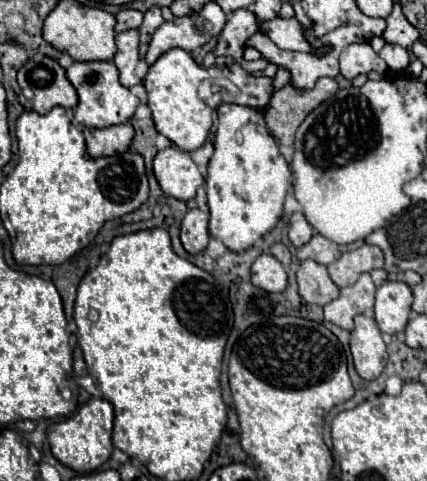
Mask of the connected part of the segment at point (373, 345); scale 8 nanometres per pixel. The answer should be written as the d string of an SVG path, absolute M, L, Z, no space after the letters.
M356 316L354 322L356 328L352 330L350 350L356 372L364 380L376 380L388 362L388 352L382 340L382 332L376 326L376 322L368 316Z

